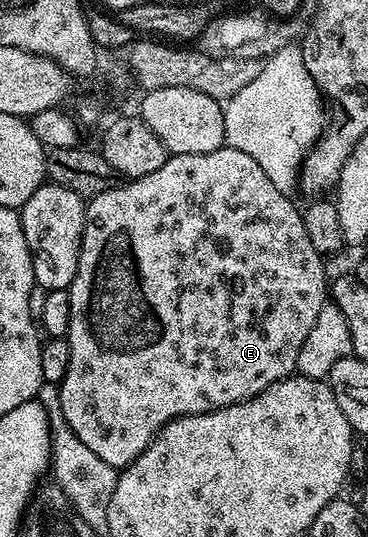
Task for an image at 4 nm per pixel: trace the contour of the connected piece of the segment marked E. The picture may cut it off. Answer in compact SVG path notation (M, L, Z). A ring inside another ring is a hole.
M228 145L215 149L211 153L199 153L198 155L169 155L165 164L159 169L155 169L155 173L147 173L147 177L139 177L138 179L130 179L115 185L111 189L107 189L103 193L92 196L85 204L85 228L83 229L83 237L81 238L81 252L79 253L79 269L75 273L75 281L68 289L69 304L71 305L71 321L69 322L68 341L71 349L71 359L67 365L67 375L63 377L63 381L59 384L61 391L61 401L63 415L66 417L68 425L74 431L76 437L83 441L87 448L96 456L101 457L103 461L116 469L124 469L147 449L147 445L157 436L158 431L173 419L178 419L184 415L202 415L208 411L214 411L220 407L226 407L232 403L238 403L244 399L255 397L259 393L263 393L263 389L267 389L275 381L287 379L297 370L297 358L299 357L299 348L303 345L303 341L307 341L307 333L311 333L311 329L315 325L315 317L319 317L319 309L323 309L323 305L327 302L327 279L325 283L325 263L326 260L315 249L315 245L311 245L311 237L307 237L307 229L303 225L303 214L292 203L290 196L284 191L275 189L275 185L271 181L271 177L267 177L267 173L263 173L263 169L259 169L259 161L247 157L247 153L243 153L239 149Z

